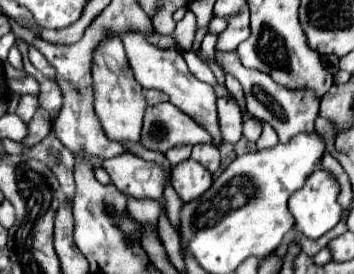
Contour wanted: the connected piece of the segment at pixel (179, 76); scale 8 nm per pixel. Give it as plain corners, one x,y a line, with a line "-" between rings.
126,31
122,35
122,43
126,49
126,57
130,63
130,69
134,71
134,77
144,89
158,89
170,97
170,103
176,105
180,111
188,113
194,121
198,121
214,139
214,143
220,143
218,133
218,117
216,117
216,95
212,85
198,81
190,69
186,67
184,59
176,49
158,49
156,45
148,43
148,39
140,31

